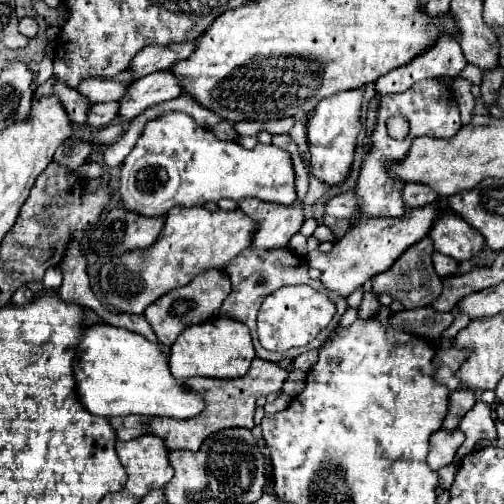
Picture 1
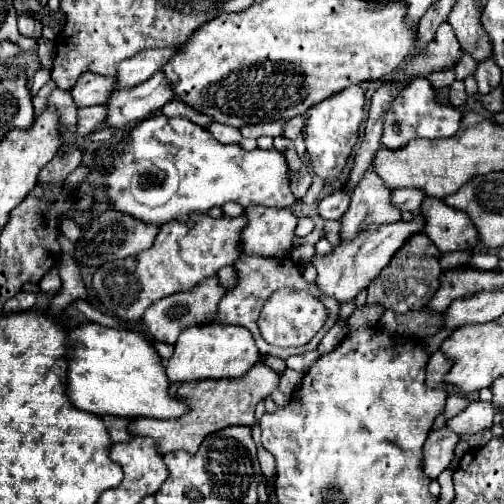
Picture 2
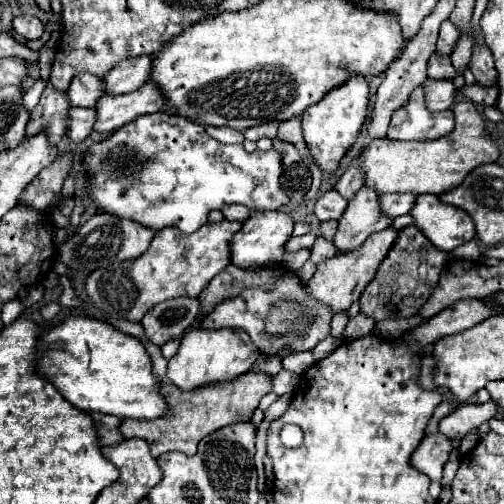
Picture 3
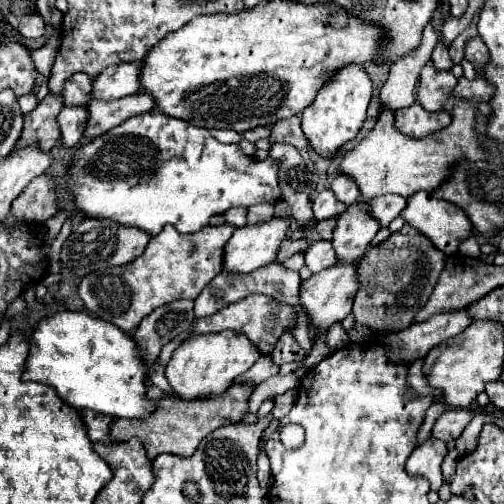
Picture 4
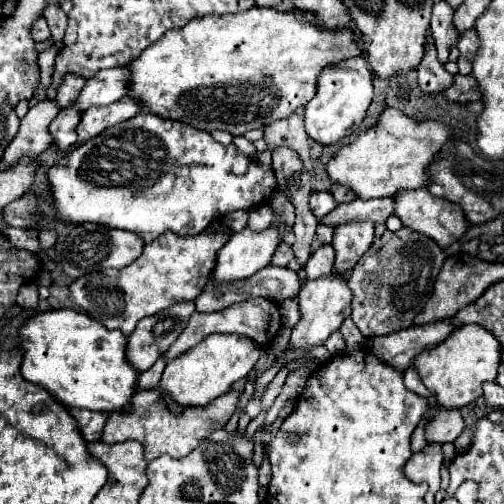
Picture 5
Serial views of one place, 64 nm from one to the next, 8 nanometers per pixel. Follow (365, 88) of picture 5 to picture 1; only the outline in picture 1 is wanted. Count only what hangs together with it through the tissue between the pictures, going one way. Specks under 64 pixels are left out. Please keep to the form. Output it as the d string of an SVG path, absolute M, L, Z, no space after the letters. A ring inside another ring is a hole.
M344 90L336 96L324 98L316 110L308 114L308 150L310 150L310 168L312 174L326 184L342 184L348 176L348 170L354 160L356 136L360 132L360 108L362 108L362 90Z

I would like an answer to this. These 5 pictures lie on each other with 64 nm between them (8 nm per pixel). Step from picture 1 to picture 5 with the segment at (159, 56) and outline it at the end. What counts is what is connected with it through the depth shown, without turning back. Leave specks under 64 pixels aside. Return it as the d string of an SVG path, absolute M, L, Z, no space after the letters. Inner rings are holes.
M110 68L110 70L100 70L94 78L86 80L86 86L80 90L76 102L72 102L72 106L76 106L80 112L92 108L92 106L108 106L120 98L124 98L128 92L128 72L126 68Z

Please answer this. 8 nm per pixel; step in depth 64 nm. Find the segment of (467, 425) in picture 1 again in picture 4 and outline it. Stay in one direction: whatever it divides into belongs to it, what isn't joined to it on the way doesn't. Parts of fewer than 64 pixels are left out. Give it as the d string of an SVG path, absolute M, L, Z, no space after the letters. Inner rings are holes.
M458 408L456 410L446 410L436 420L436 424L432 428L432 438L442 440L442 442L452 442L462 434L462 430L466 428L466 424L470 420L472 420L472 416L470 416L470 412L466 408L462 408L462 410L458 410Z

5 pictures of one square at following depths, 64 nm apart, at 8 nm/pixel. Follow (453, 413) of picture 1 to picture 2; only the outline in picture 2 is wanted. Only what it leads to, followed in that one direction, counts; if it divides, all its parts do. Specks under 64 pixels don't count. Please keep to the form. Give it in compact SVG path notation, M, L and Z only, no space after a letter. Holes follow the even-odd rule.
M450 394L448 400L446 400L446 408L444 412L434 420L434 426L432 428L442 428L446 424L446 420L450 420L452 416L456 416L458 412L462 412L462 408L468 404L468 398L466 396L460 396L460 394Z

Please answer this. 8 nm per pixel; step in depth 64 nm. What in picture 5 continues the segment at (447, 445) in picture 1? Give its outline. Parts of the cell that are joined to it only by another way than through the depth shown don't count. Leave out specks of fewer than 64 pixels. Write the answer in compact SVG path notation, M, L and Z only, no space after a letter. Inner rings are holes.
M428 444L422 452L410 456L410 460L404 466L404 474L408 480L412 480L416 484L426 482L430 486L430 492L436 494L440 488L440 468L442 468L442 446L440 444Z

